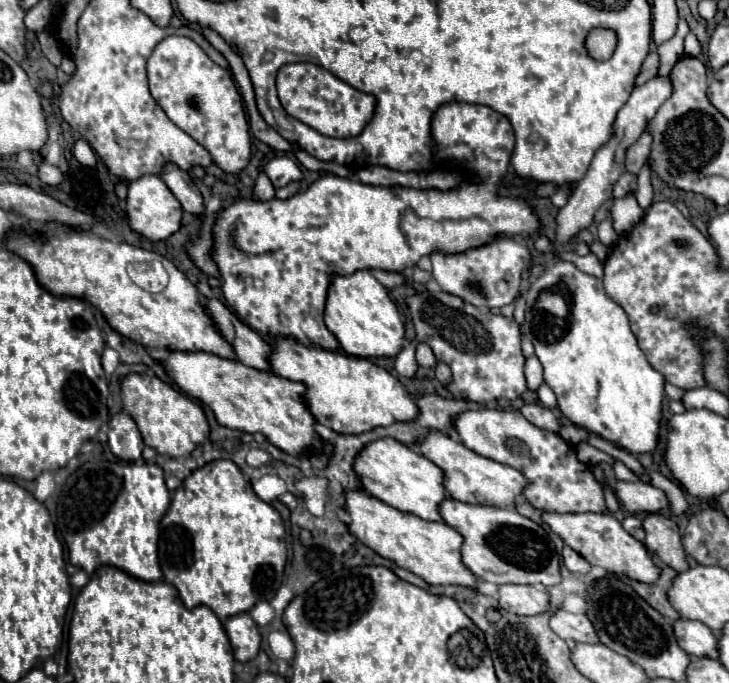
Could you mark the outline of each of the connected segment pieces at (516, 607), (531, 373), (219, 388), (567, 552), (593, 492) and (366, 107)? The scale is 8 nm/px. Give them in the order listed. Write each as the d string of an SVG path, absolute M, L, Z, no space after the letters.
M502 584L498 586L498 602L504 610L520 616L532 616L548 610L548 594L536 586Z
M536 356L526 358L526 366L524 366L524 374L526 374L526 382L530 390L538 390L538 386L544 382L542 378L542 370L540 370L540 362Z
M166 350L166 360L160 364L164 366L166 374L180 386L180 390L210 406L222 426L250 434L262 432L274 446L288 454L302 454L308 450L308 446L320 448L322 440L314 430L314 418L308 414L308 408L300 398L300 394L304 394L304 386L300 382L292 382L272 372L256 370L244 366L238 360L220 358L202 350Z
M564 546L564 550L562 550L562 562L564 562L564 566L570 570L570 572L590 572L590 564L584 560L584 558L580 558L580 554L576 554L572 548L568 548L568 546Z
M492 408L464 410L454 418L452 424L454 424L454 430L456 430L460 442L466 448L474 450L480 456L508 464L508 466L512 466L512 468L516 468L524 474L524 478L528 480L528 486L522 490L522 496L534 508L556 510L556 512L606 512L602 486L594 480L592 470L576 458L576 450L570 448L570 444L566 440L562 440L558 434L540 430L534 424L530 424L518 410L510 410L508 414L504 410L492 410Z
M308 62L284 64L276 76L276 88L280 104L284 106L288 116L332 138L358 136L364 130L364 126L372 120L376 108L376 98L372 94L360 92L350 84L342 82L340 78L336 78L332 72L324 70L322 66Z

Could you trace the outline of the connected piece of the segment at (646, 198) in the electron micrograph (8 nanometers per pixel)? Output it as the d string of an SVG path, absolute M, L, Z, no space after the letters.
M644 164L644 166L642 166L642 170L638 172L638 194L636 194L638 204L640 204L642 208L648 208L648 206L652 204L652 196L654 196L654 192L652 192L650 176L652 176L650 166L648 166L648 164Z

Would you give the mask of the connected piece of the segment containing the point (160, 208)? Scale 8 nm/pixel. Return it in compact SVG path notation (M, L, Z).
M154 174L140 176L138 180L132 180L128 184L126 212L128 212L130 228L134 232L138 232L140 236L152 240L152 242L166 240L168 236L172 236L180 228L180 220L182 220L182 206L180 206L180 202L176 202L176 198L168 190L168 186L164 186L164 182L158 176L154 176Z

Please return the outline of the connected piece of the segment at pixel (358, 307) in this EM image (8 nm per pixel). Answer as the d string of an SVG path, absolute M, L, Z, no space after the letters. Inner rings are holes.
M358 270L348 276L332 276L324 322L340 342L340 348L350 356L396 356L404 340L404 326L396 304L390 300L386 288L368 270Z

